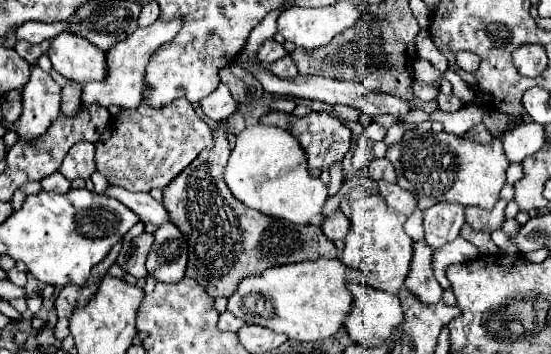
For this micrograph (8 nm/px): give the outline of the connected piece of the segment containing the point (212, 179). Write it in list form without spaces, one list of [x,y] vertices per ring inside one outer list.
[[[217,123],[213,129],[215,145],[205,153],[199,153],[199,157],[195,157],[195,161],[187,165],[167,189],[163,189],[163,205],[169,211],[169,219],[179,227],[189,245],[189,265],[185,275],[199,281],[213,299],[229,297],[241,279],[259,275],[267,267],[311,259],[335,259],[339,255],[337,247],[323,235],[321,227],[299,227],[277,221],[241,205],[231,195],[223,181],[223,171],[231,155],[227,135],[229,123]]]

